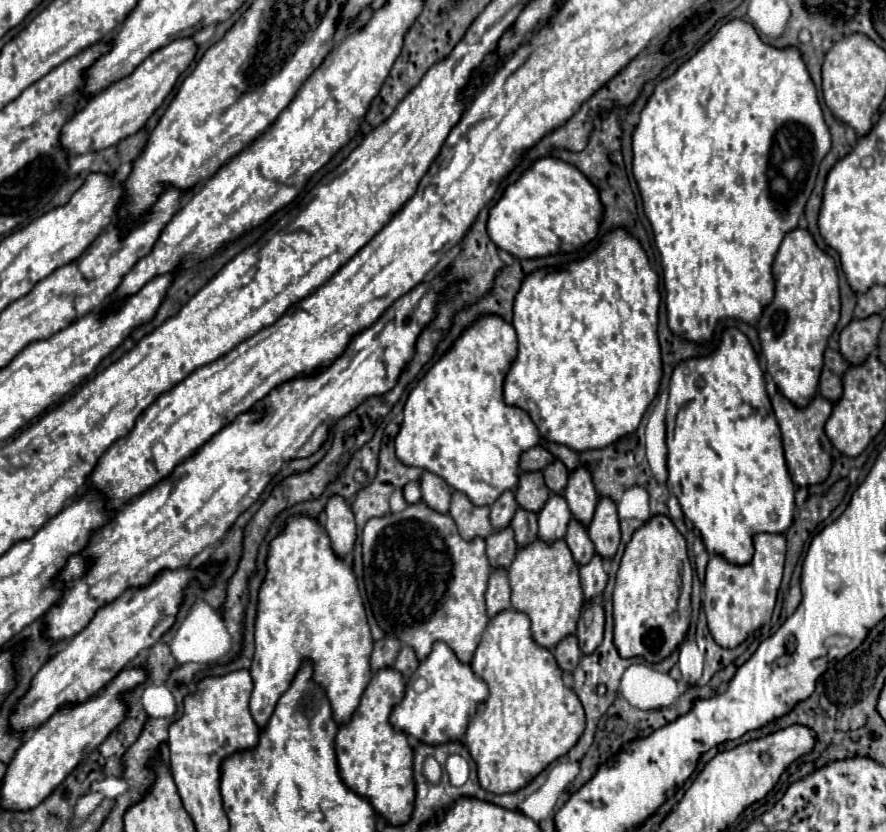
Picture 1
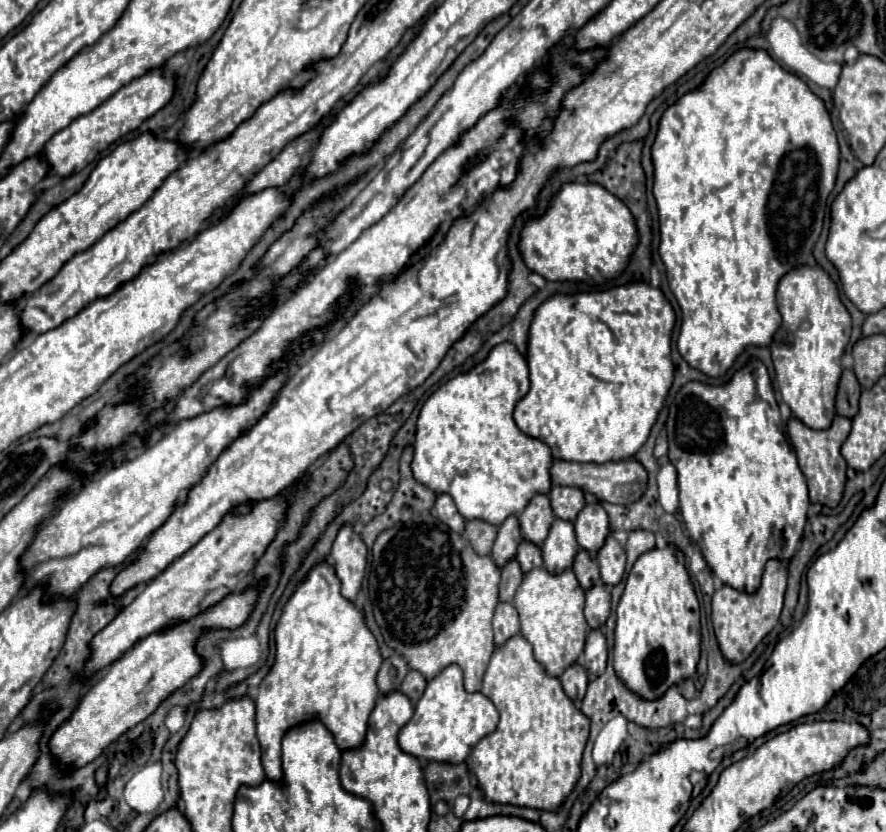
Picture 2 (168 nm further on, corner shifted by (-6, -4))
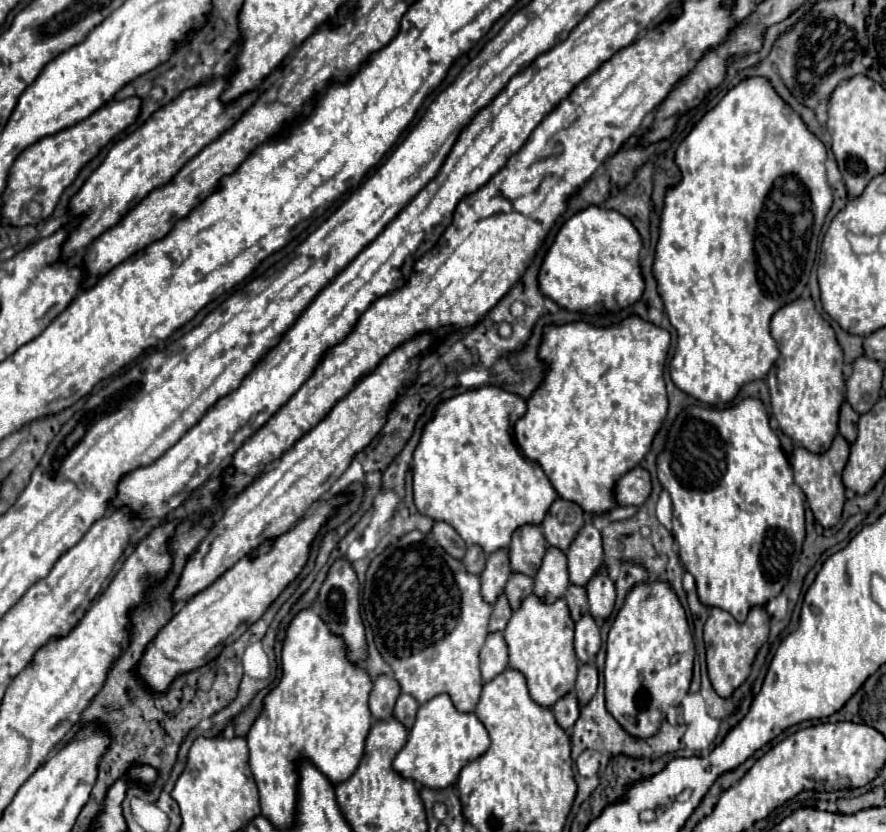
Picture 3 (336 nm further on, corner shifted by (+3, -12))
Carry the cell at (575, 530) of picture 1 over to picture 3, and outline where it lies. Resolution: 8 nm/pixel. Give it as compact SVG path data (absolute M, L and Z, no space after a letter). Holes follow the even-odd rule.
M569 584L567 592L565 592L565 600L567 600L567 606L571 610L571 616L573 620L579 620L579 616L587 614L589 612L589 604L587 604L587 592L583 586L577 586L577 584Z

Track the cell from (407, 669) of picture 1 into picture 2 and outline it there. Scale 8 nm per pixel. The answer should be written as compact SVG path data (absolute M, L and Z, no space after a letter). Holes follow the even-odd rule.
M410 670L406 674L406 680L402 682L402 688L400 690L410 698L412 704L416 704L422 698L422 692L426 690L426 680L424 680L424 676L420 672Z

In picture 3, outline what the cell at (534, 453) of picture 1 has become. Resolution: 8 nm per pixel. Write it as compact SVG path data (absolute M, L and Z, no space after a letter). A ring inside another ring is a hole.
M635 466L615 482L613 492L617 506L641 506L651 492L649 472L641 466Z

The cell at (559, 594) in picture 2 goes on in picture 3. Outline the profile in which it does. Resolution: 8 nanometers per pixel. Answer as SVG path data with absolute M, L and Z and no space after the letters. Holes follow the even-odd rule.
M535 594L527 596L503 632L509 646L509 664L527 678L529 694L535 702L551 708L563 694L571 692L577 678L577 656L573 652L573 628L575 622L569 614L565 598L553 604L543 604Z

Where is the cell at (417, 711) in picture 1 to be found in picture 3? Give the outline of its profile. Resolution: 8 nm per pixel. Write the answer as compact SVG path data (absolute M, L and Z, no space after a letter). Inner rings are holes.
M437 694L417 710L417 720L409 730L407 744L393 760L393 768L423 786L447 788L457 782L461 768L479 758L489 748L489 734L473 712L459 712L449 694Z

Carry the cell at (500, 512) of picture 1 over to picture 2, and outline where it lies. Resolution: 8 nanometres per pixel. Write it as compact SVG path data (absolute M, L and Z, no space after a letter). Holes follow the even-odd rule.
M510 516L500 524L498 538L496 538L494 548L492 548L492 558L494 558L498 568L506 566L516 556L516 548L518 548L520 542L522 542L520 524L514 516Z

